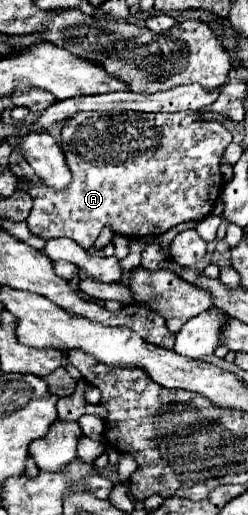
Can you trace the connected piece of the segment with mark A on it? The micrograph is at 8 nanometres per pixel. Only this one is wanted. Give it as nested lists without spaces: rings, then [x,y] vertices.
[[[128,110],[128,112],[78,112],[78,114],[74,114],[72,118],[68,118],[64,122],[62,142],[60,142],[66,164],[68,164],[68,168],[72,172],[70,184],[64,190],[54,190],[54,188],[46,188],[44,184],[32,184],[28,178],[18,178],[16,188],[26,190],[32,196],[32,202],[34,202],[30,216],[26,218],[28,228],[30,228],[32,234],[36,234],[36,236],[40,236],[44,240],[64,236],[64,238],[74,240],[78,246],[90,250],[104,226],[110,226],[112,232],[122,234],[126,238],[136,238],[136,236],[138,238],[150,238],[150,236],[164,234],[166,230],[174,228],[180,222],[202,220],[204,216],[208,216],[208,212],[212,210],[214,202],[218,200],[218,196],[220,196],[220,192],[224,188],[224,178],[222,178],[222,172],[220,172],[220,158],[222,158],[222,154],[224,154],[224,150],[228,148],[230,142],[232,142],[232,132],[224,124],[214,122],[214,120],[210,120],[210,122],[198,120],[196,112],[176,112],[176,114],[146,114],[146,112],[132,112],[132,110]]]

